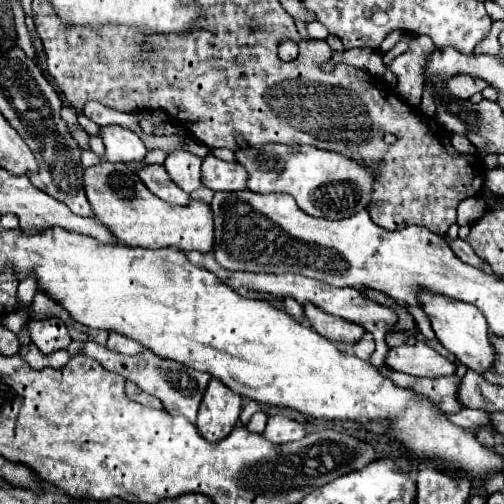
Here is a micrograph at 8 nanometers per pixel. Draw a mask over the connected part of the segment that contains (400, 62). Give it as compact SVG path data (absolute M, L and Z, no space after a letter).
M419 35L409 43L409 49L395 57L391 63L391 71L397 75L397 95L411 107L417 107L417 103L421 103L425 57L429 57L433 49L433 41L427 35Z

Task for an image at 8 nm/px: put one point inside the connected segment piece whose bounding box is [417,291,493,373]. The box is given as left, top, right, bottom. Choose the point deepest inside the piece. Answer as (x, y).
(462, 330)

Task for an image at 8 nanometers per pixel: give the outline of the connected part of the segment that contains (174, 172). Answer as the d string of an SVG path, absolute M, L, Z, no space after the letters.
M171 151L165 159L165 169L169 177L187 193L193 193L202 186L202 158L187 151Z

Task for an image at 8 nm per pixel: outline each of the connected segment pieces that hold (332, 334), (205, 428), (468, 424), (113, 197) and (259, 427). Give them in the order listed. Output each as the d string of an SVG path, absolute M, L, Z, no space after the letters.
M305 303L303 305L305 309L305 317L313 323L313 329L331 339L331 341L341 341L341 343L355 343L363 337L365 329L357 323L351 323L351 321L345 321L341 317L333 317L325 311L321 311L319 307L315 307L313 303Z
M211 379L195 421L201 437L211 443L225 439L239 421L241 405L243 401L237 393L229 391L221 381Z
M465 407L459 413L453 415L447 414L447 419L453 421L455 425L463 427L463 429L469 429L469 431L475 431L477 427L491 423L487 411L481 411L481 409L465 409Z
M102 161L83 171L85 195L99 219L123 245L131 247L179 247L183 251L211 251L213 247L213 217L205 203L191 201L187 207L173 207L155 197L139 177L124 163Z
M255 413L245 427L247 427L251 433L263 433L265 423L267 423L267 415L265 415L265 413Z

